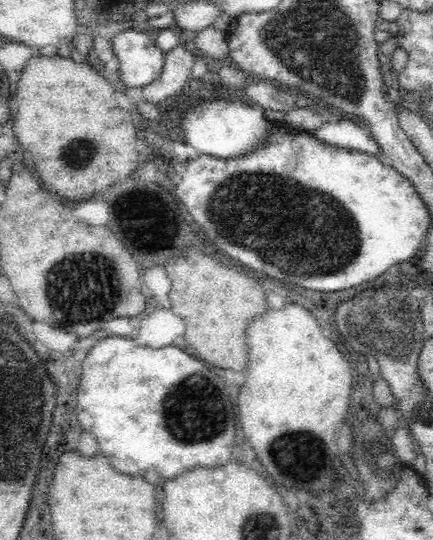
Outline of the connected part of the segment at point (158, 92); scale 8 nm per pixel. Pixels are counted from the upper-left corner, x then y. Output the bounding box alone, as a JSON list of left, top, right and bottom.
[136,44,198,103]

